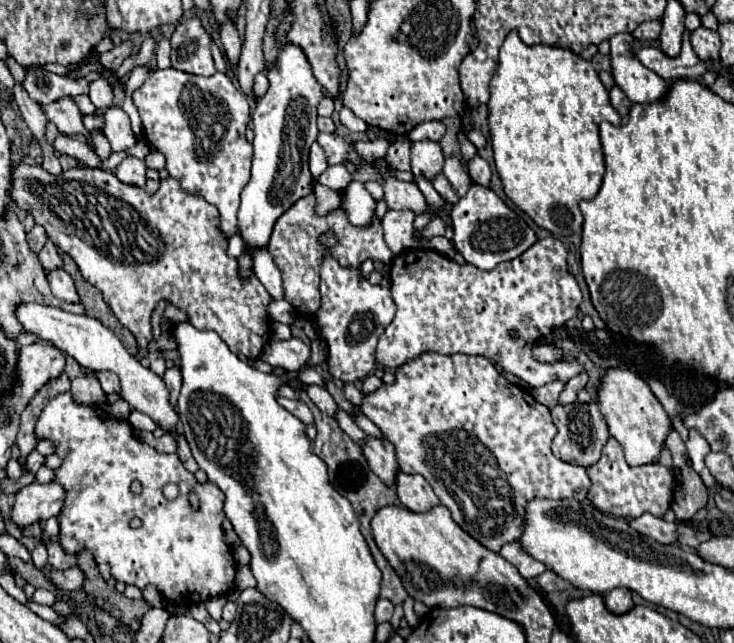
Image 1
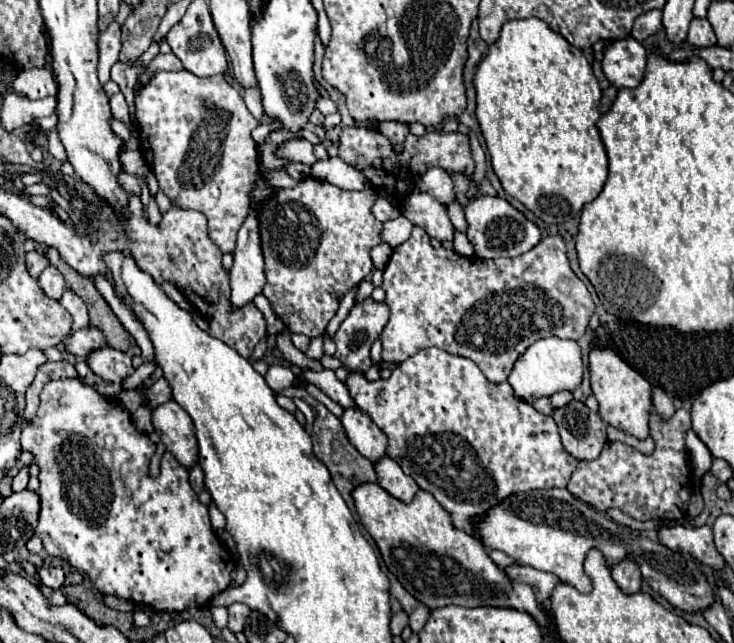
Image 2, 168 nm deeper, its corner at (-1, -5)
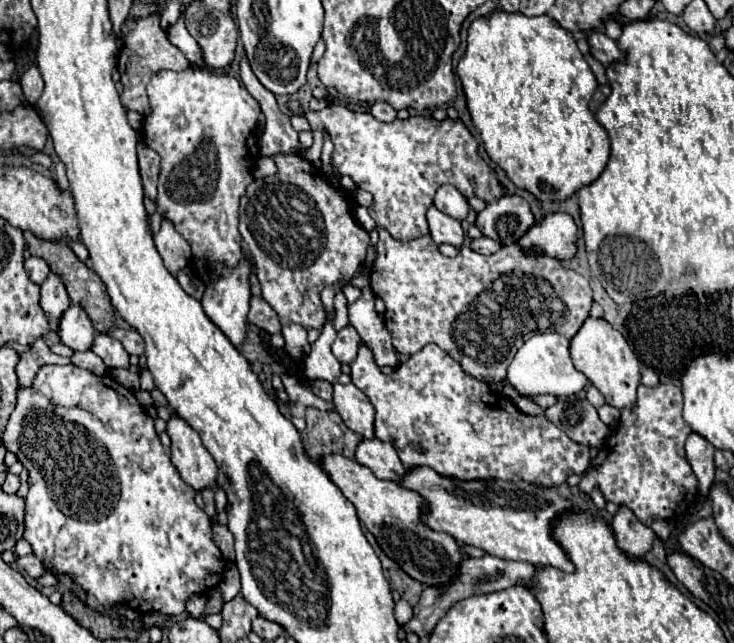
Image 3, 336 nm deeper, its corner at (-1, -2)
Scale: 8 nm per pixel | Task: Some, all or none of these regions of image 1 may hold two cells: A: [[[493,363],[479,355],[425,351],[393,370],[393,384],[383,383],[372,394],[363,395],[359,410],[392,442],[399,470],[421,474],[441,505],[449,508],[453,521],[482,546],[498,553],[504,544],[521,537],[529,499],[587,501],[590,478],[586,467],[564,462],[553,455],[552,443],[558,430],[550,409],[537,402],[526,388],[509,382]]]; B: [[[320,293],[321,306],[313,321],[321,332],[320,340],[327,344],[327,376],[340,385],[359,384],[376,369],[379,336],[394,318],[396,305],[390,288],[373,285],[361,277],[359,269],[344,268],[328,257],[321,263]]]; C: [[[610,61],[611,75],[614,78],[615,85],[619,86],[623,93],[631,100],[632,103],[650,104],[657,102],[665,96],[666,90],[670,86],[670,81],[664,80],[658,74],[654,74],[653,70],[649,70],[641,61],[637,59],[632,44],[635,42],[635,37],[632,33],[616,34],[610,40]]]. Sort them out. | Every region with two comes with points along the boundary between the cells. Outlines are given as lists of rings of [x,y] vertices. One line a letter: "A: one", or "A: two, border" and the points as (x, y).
A: one
B: one
C: one

